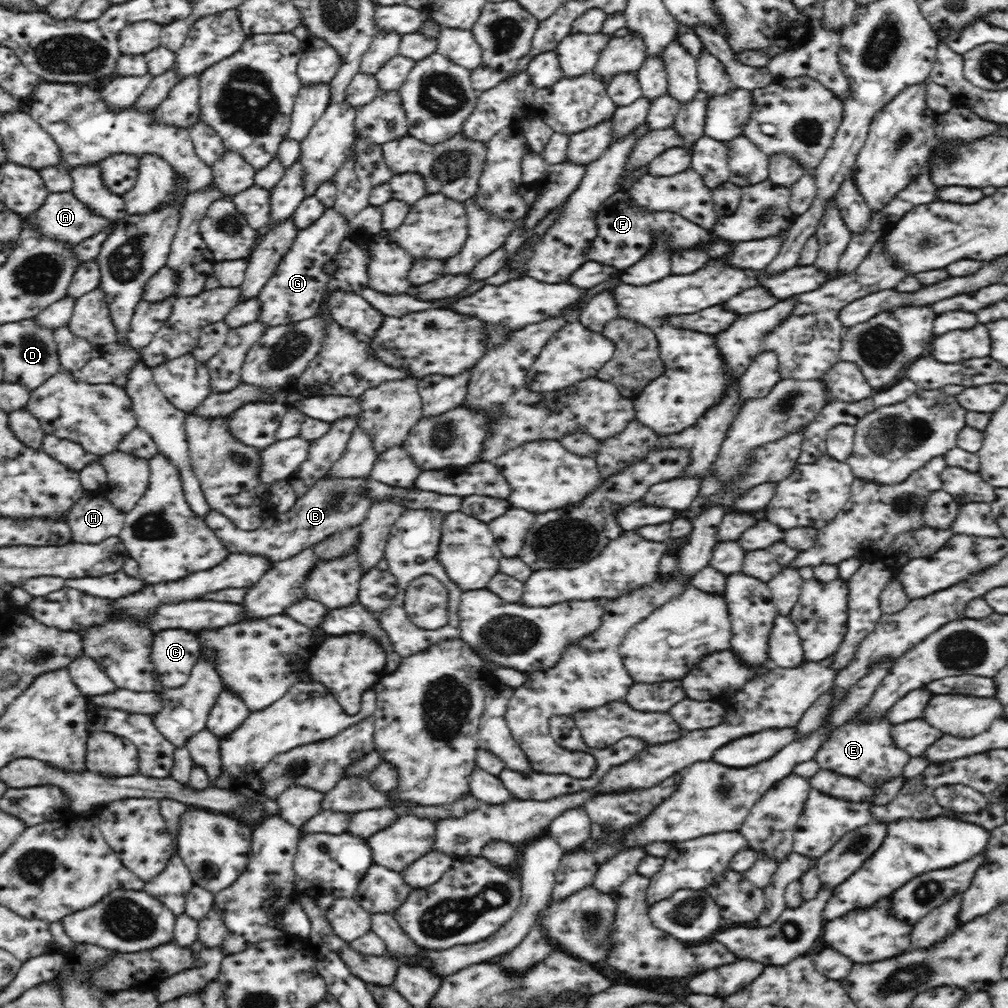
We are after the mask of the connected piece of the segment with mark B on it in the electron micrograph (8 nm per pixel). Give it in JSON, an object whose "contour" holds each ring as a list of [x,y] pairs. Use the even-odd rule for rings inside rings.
{"contour":[[[326,475],[316,480],[304,496],[298,497],[288,512],[274,511],[256,530],[242,530],[234,526],[230,518],[213,508],[208,510],[205,522],[229,554],[257,554],[270,562],[283,561],[313,547],[330,535],[359,525],[374,502],[371,496],[365,494],[366,479],[367,477],[333,478]]]}

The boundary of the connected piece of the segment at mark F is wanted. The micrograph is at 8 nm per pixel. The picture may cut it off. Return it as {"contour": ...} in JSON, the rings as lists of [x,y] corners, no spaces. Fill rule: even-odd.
{"contour":[[[626,190],[616,191],[611,194],[600,206],[600,210],[596,212],[596,239],[593,240],[591,248],[587,251],[589,261],[594,261],[618,269],[620,272],[632,266],[634,262],[638,262],[646,252],[650,253],[650,246],[653,244],[656,234],[665,234],[669,236],[668,244],[670,250],[684,250],[684,248],[694,248],[700,244],[708,244],[708,254],[712,258],[716,256],[724,256],[724,254],[733,254],[734,242],[726,240],[718,240],[713,242],[715,238],[712,230],[706,230],[686,220],[679,214],[672,212],[652,212],[639,208],[637,204],[631,202],[630,195]]]}

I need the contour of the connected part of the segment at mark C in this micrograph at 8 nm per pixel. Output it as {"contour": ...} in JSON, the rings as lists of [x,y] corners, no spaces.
{"contour":[[[167,629],[159,631],[152,638],[151,658],[164,690],[178,688],[186,684],[193,667],[200,660],[201,641],[196,634],[182,629]]]}

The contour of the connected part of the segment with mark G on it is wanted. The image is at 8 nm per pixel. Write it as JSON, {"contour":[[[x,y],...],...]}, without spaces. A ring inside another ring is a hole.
{"contour":[[[333,207],[327,208],[314,224],[299,230],[288,254],[278,262],[274,274],[257,294],[257,299],[261,301],[257,320],[266,326],[275,327],[316,316],[330,277],[324,272],[323,266],[336,259],[340,244],[350,237],[350,232],[349,221]]]}

